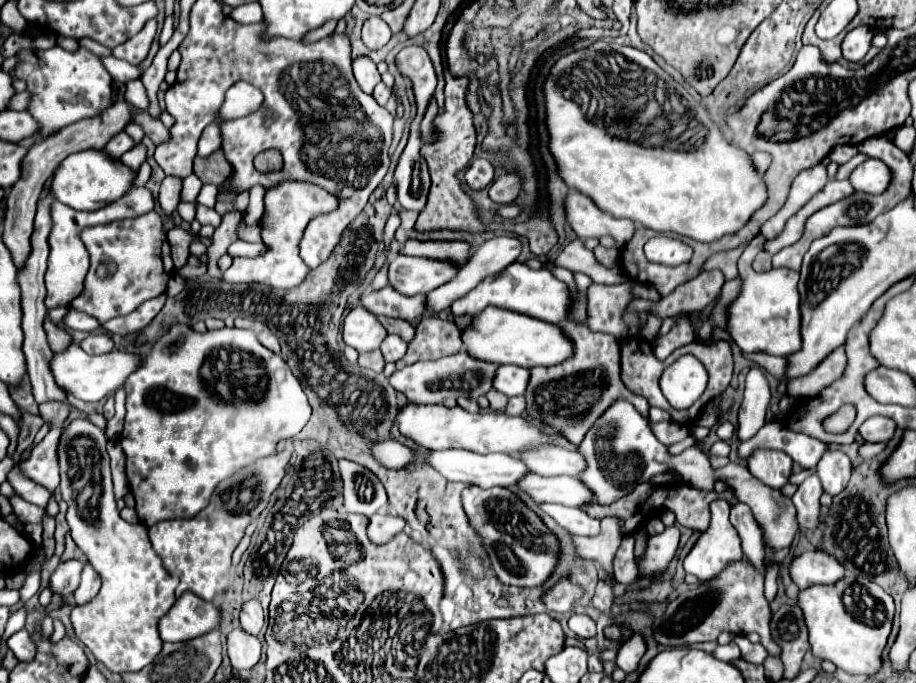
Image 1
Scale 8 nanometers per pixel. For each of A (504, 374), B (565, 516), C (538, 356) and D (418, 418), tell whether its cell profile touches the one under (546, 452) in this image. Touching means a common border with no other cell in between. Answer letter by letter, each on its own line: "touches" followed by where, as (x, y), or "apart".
A: apart
B: apart
C: apart
D: touches (527, 449)

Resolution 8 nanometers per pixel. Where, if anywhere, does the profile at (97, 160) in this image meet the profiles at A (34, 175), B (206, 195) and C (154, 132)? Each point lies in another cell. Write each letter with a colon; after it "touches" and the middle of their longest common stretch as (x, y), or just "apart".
A: touches (69, 155)
B: apart
C: apart

